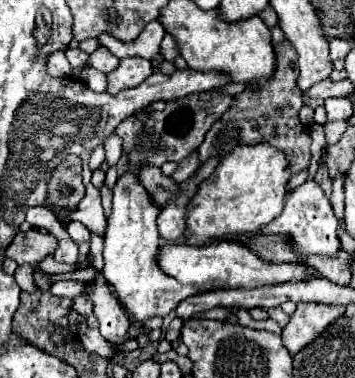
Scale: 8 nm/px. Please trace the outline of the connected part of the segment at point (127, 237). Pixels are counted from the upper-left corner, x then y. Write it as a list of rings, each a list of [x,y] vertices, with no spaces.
[[[124,174],[114,186],[112,214],[108,218],[106,240],[104,240],[104,276],[116,288],[116,294],[136,322],[144,324],[152,316],[168,316],[184,298],[210,290],[208,286],[182,286],[174,278],[166,276],[156,260],[160,236],[156,228],[158,208],[148,198],[148,192],[140,186],[136,174]]]

